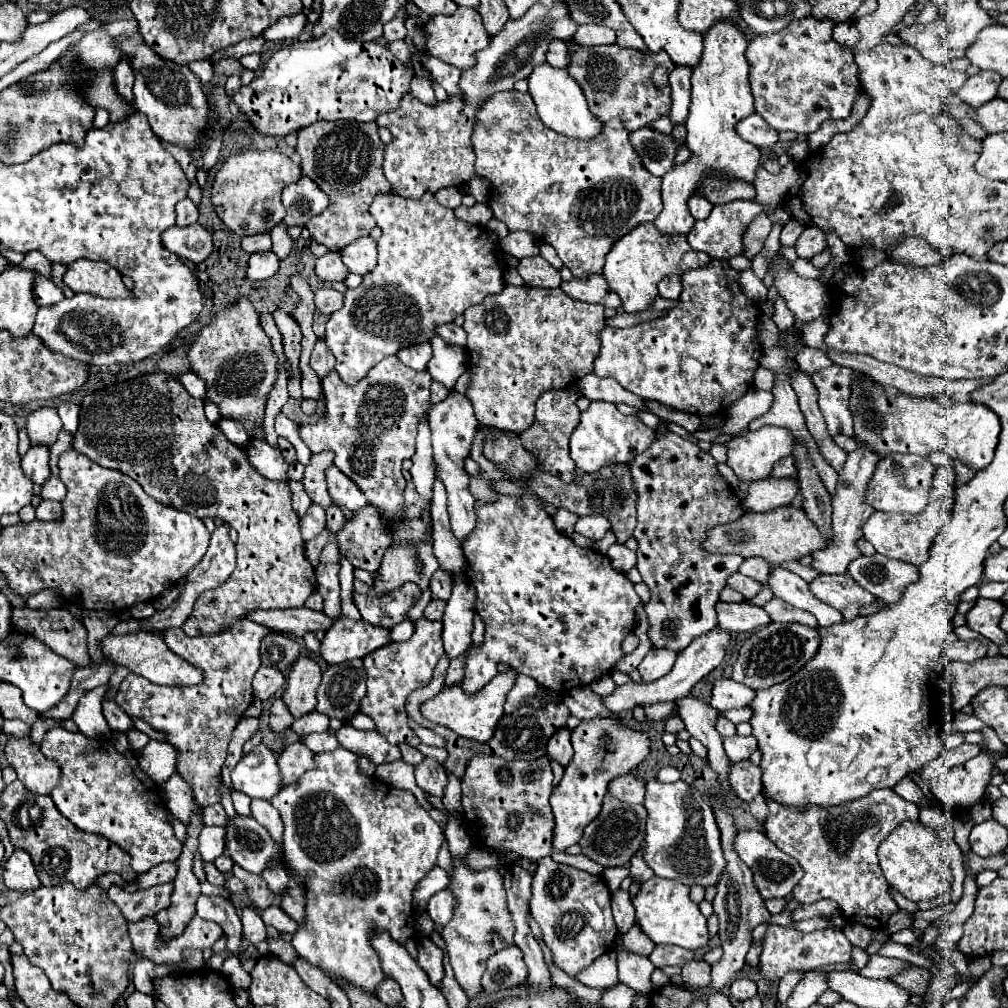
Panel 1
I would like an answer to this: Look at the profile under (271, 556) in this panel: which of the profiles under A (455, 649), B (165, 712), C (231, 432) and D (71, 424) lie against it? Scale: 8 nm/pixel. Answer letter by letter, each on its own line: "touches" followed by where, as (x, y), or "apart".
A: apart
B: touches (211, 633)
C: touches (227, 437)
D: touches (78, 420)

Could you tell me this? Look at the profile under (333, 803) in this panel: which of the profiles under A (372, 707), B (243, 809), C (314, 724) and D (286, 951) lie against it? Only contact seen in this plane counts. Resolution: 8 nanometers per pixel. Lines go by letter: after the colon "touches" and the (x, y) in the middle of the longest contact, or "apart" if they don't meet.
A: apart
B: apart
C: apart
D: touches (295, 949)

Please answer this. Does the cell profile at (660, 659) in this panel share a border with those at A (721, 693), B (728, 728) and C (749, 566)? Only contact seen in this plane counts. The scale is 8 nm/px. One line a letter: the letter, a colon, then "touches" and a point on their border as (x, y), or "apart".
A: apart
B: apart
C: apart

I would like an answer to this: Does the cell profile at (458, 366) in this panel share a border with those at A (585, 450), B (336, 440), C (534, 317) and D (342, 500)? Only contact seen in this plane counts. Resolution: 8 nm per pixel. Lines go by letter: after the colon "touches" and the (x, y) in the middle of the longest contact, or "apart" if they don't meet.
A: apart
B: touches (429, 374)
C: touches (468, 356)
D: apart

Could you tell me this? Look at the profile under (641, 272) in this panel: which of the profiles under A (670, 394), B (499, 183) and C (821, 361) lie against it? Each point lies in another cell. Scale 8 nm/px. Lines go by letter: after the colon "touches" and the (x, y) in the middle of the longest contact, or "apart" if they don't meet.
A: touches (695, 267)
B: touches (618, 239)
C: apart

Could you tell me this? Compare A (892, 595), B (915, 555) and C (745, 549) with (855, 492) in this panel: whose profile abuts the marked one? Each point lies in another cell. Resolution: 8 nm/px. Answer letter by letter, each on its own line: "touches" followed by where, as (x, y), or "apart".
A: touches (850, 561)
B: touches (864, 523)
C: touches (820, 549)

